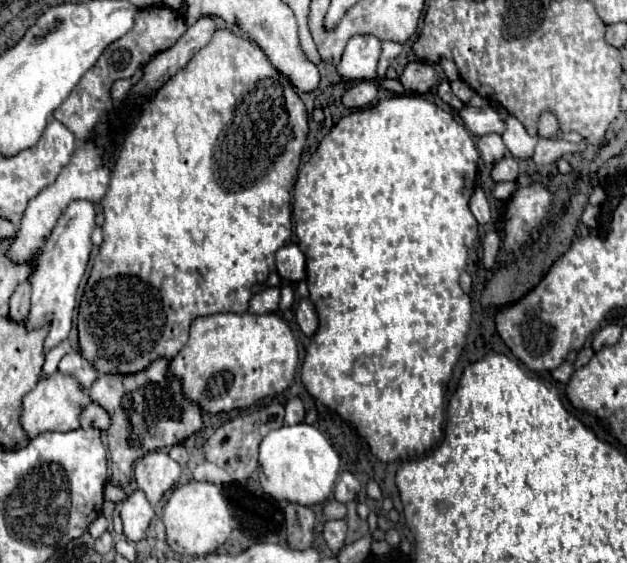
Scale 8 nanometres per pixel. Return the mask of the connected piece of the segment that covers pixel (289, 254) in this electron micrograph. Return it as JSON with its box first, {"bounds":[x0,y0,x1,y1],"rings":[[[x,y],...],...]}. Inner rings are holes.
{"bounds":[275,243,305,283],"rings":[[[289,243],[281,251],[277,251],[275,265],[277,265],[281,279],[289,283],[297,283],[305,277],[305,255],[295,243]]]}

